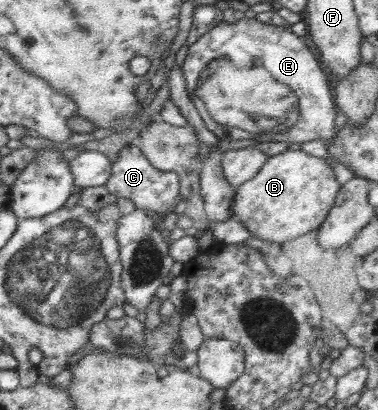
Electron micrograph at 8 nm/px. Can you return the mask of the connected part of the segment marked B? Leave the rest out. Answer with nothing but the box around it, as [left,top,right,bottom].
[230,150,341,243]

